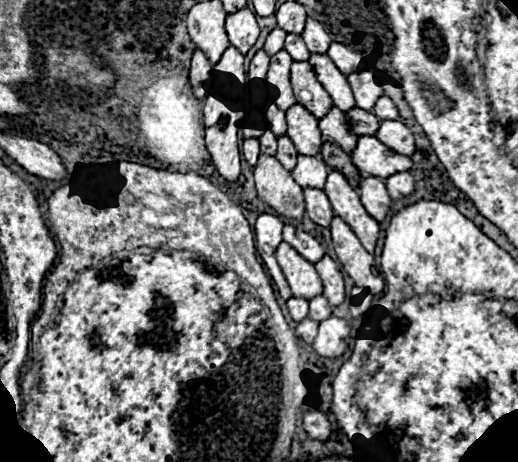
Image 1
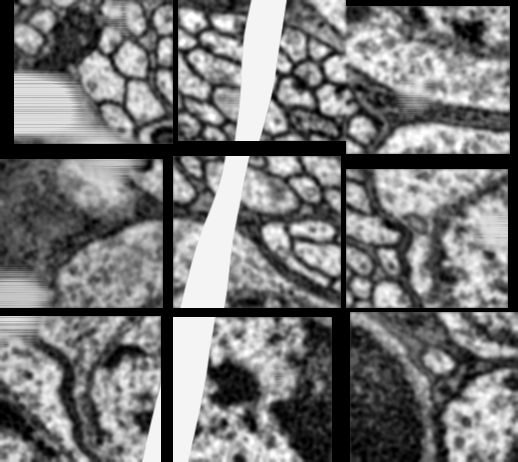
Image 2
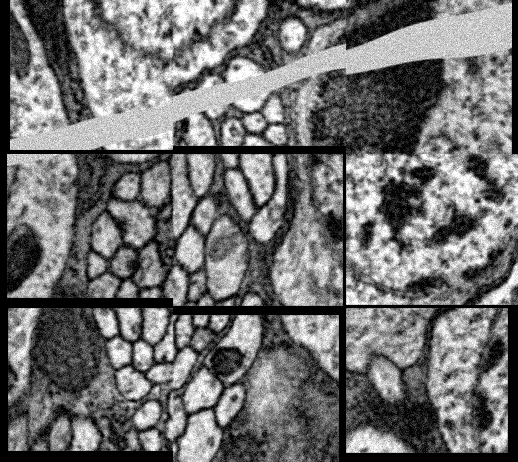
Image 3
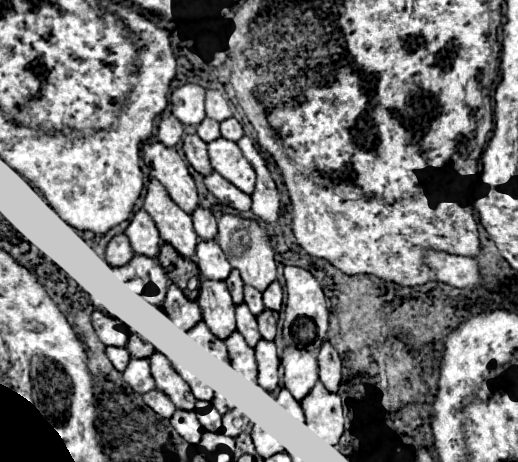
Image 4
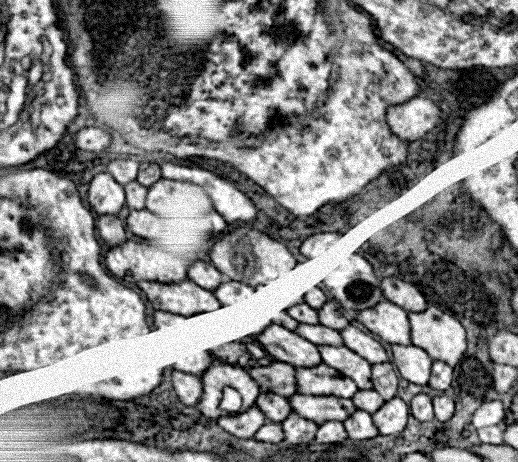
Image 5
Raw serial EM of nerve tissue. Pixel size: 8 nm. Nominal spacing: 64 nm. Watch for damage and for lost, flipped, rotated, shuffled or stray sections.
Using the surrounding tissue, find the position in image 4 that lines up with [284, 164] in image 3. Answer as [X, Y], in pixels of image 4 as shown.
[250, 149]

